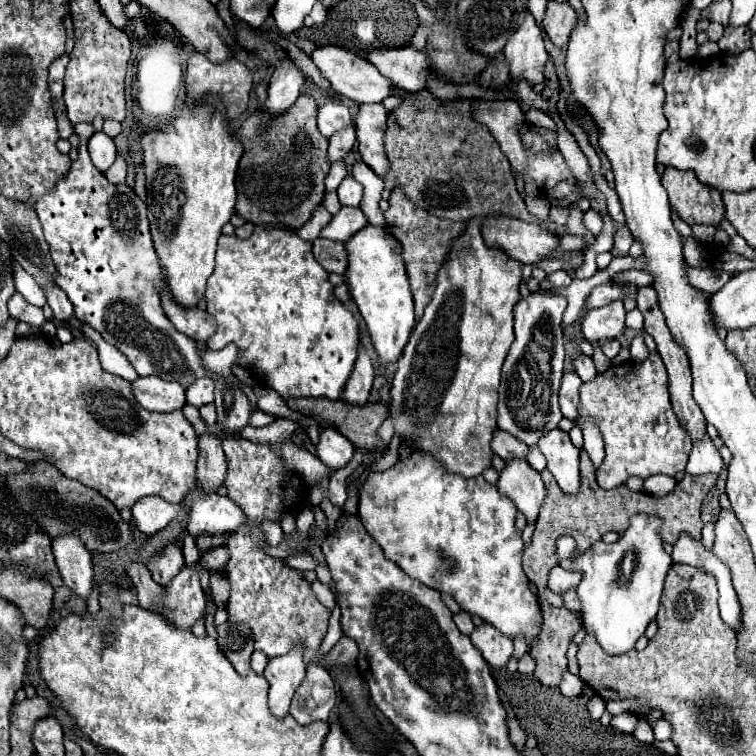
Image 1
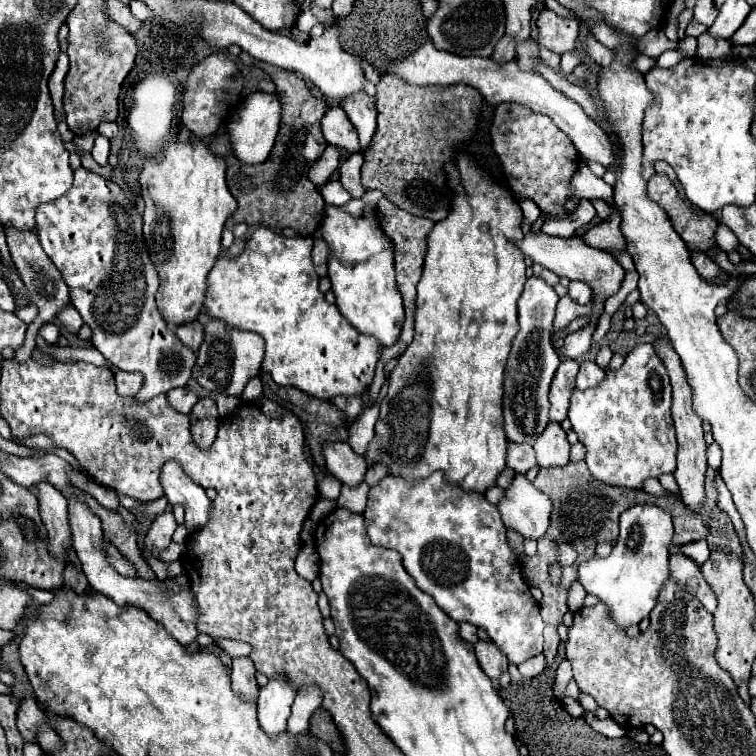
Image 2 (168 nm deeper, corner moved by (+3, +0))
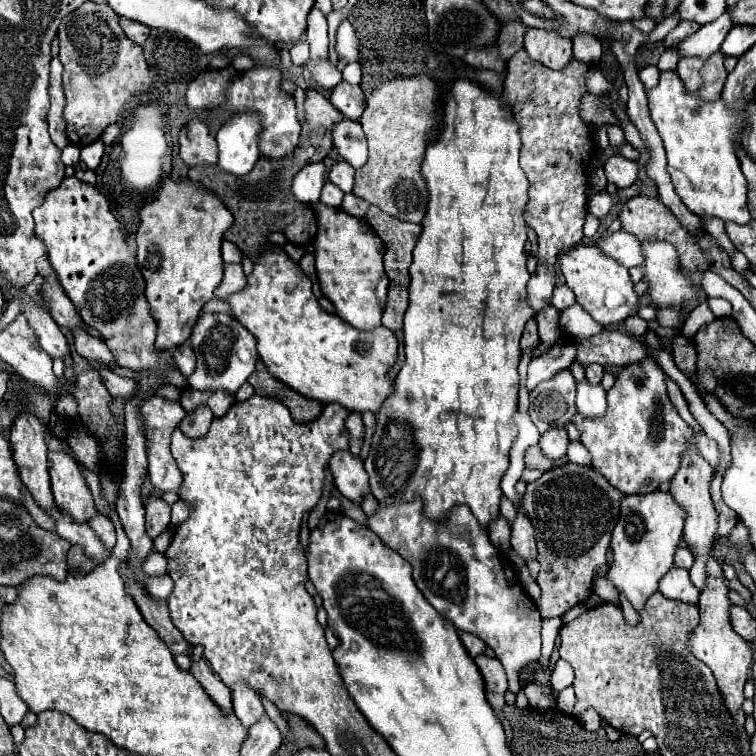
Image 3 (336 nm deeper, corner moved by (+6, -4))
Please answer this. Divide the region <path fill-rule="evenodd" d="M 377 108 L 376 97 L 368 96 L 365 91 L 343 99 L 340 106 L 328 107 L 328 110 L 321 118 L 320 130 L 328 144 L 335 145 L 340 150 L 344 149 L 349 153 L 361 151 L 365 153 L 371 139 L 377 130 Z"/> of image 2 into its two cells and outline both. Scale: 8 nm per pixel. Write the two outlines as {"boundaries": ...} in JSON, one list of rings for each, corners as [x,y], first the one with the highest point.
{"boundaries":[[[[365,91],[357,92],[343,99],[340,107],[357,131],[361,153],[365,153],[369,144],[372,144],[371,139],[377,130],[376,97],[368,96]]],[[[340,106],[328,107],[321,118],[320,130],[328,144],[335,145],[340,150],[344,149],[349,153],[360,151],[357,131]]]]}

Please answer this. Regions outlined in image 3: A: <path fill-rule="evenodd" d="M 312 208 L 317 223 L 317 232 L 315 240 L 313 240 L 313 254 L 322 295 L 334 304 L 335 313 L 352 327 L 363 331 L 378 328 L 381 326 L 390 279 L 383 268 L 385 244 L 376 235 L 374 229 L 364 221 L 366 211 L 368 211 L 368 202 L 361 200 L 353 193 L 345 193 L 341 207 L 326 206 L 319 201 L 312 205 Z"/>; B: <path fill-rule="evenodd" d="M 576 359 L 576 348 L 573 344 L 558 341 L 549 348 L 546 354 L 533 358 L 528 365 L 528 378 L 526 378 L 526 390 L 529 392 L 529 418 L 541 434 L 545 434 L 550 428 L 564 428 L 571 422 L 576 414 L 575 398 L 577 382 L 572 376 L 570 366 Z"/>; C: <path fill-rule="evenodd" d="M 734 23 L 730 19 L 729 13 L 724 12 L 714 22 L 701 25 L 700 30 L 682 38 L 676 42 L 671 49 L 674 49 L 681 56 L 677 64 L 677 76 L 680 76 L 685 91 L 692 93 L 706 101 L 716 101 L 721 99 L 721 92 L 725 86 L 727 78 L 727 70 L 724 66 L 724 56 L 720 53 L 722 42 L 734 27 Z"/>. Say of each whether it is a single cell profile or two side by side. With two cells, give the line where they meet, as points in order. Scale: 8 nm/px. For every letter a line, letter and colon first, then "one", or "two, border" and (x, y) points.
A: two, border (341, 206), (346, 212), (363, 220)
B: two, border (569, 369), (561, 369), (549, 378), (540, 381), (529, 392)
C: two, border (718, 51), (715, 51), (705, 59), (692, 55), (681, 57)

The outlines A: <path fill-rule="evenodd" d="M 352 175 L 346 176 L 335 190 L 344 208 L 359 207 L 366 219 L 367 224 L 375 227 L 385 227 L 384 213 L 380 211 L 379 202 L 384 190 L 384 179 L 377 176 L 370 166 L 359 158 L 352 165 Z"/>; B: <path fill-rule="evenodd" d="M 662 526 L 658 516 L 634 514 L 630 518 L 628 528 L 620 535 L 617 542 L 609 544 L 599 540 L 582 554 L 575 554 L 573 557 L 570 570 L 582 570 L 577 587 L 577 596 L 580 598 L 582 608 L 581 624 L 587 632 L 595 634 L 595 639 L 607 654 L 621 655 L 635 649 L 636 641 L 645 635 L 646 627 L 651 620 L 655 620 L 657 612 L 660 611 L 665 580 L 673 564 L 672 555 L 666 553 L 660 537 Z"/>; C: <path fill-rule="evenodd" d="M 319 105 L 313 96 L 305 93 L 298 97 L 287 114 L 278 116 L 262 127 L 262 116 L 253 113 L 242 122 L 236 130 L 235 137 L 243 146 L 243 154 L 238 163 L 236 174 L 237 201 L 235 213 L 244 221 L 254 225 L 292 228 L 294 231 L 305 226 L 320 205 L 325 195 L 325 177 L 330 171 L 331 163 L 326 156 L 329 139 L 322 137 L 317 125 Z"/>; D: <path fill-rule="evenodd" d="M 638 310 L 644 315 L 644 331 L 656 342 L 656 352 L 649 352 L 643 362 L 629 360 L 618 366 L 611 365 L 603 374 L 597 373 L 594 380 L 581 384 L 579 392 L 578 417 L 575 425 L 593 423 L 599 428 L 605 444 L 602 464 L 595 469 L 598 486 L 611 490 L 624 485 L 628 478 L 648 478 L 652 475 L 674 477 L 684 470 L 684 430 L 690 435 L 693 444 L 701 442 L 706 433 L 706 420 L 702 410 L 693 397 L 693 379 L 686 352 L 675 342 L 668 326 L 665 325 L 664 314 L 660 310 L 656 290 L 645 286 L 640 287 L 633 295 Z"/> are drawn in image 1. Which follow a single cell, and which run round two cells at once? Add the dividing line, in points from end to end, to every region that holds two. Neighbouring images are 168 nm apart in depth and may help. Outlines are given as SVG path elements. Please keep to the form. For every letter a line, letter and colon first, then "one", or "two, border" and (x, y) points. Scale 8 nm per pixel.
A: two, border (350, 176), (362, 187), (359, 206)
B: one
C: one
D: two, border (658, 353), (664, 364), (668, 379), (668, 395), (671, 408), (684, 429)

